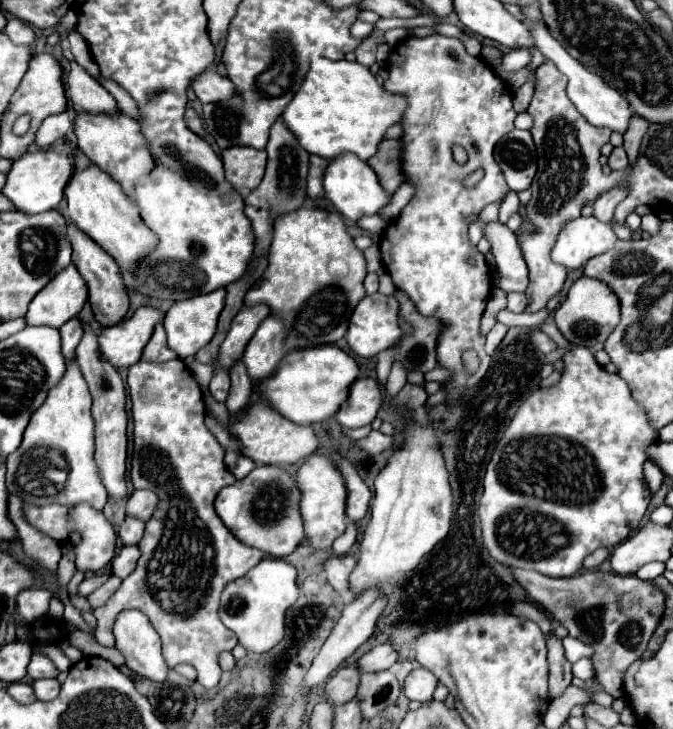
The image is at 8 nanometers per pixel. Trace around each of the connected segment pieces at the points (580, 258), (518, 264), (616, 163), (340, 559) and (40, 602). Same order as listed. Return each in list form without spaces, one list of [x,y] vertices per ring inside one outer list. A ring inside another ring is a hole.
[[[579,216],[565,224],[553,246],[551,258],[567,270],[581,268],[589,258],[607,252],[617,242],[611,224],[597,220],[595,216]]]
[[[487,222],[483,236],[491,244],[491,252],[497,264],[499,282],[497,286],[505,292],[525,292],[527,288],[527,264],[521,256],[515,234],[501,222]]]
[[[619,146],[619,148],[613,148],[613,152],[611,152],[611,156],[609,156],[609,168],[611,170],[625,170],[627,168],[627,154],[625,154],[625,150]]]
[[[347,554],[347,556],[335,556],[335,558],[329,558],[325,562],[327,582],[333,586],[335,592],[343,594],[343,592],[351,590],[349,576],[351,576],[351,572],[353,572],[355,566],[357,566],[357,560],[351,554]]]
[[[39,588],[39,590],[23,590],[15,602],[19,614],[27,622],[35,622],[37,618],[47,616],[49,600],[51,600],[51,592],[47,588]]]

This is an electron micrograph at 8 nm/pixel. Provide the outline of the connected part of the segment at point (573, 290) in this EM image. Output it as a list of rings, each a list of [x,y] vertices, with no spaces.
[[[581,276],[567,292],[567,298],[555,310],[555,322],[561,334],[577,346],[593,348],[595,344],[603,344],[613,328],[619,324],[619,300],[613,292],[599,280]]]

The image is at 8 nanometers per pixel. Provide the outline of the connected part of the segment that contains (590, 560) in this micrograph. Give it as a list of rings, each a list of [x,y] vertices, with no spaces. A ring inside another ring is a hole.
[[[599,548],[597,552],[591,552],[591,554],[585,558],[583,566],[585,566],[585,568],[595,568],[595,566],[599,566],[599,564],[609,556],[609,552],[611,552],[611,548]]]

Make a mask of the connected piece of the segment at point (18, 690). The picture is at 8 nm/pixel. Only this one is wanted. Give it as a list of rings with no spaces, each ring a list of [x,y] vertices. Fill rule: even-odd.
[[[13,682],[5,688],[9,692],[9,696],[13,696],[13,700],[17,700],[19,704],[31,704],[35,702],[35,694],[33,694],[33,688],[29,684],[23,684],[23,682]]]

